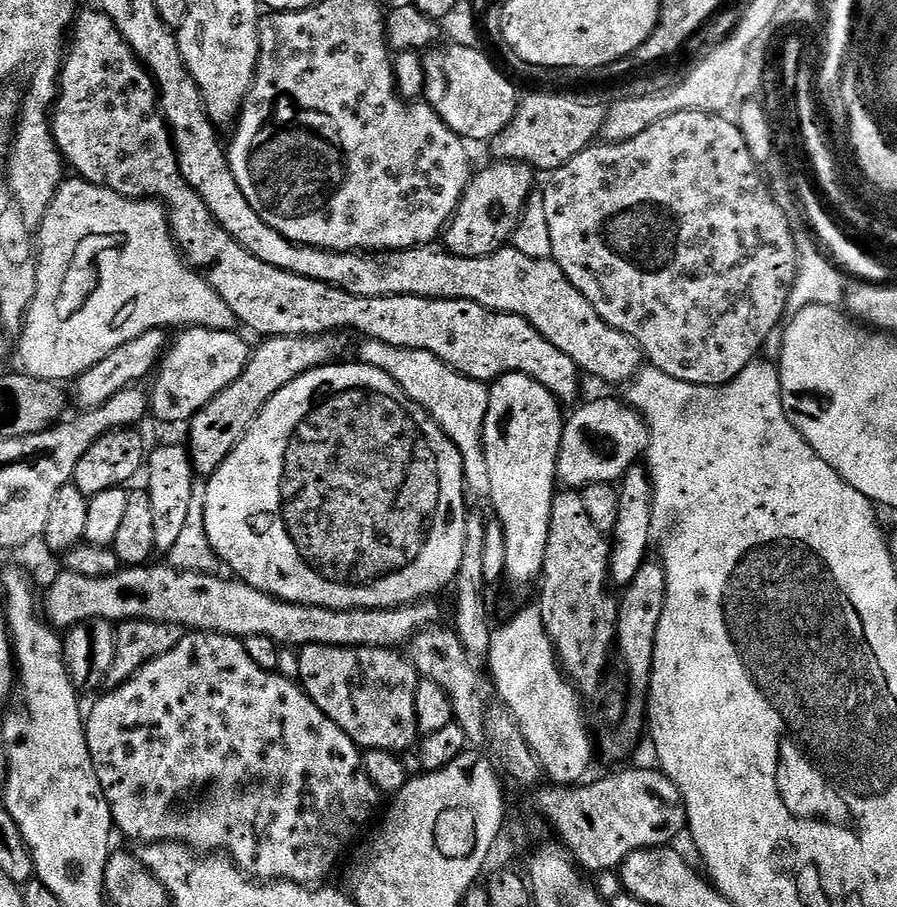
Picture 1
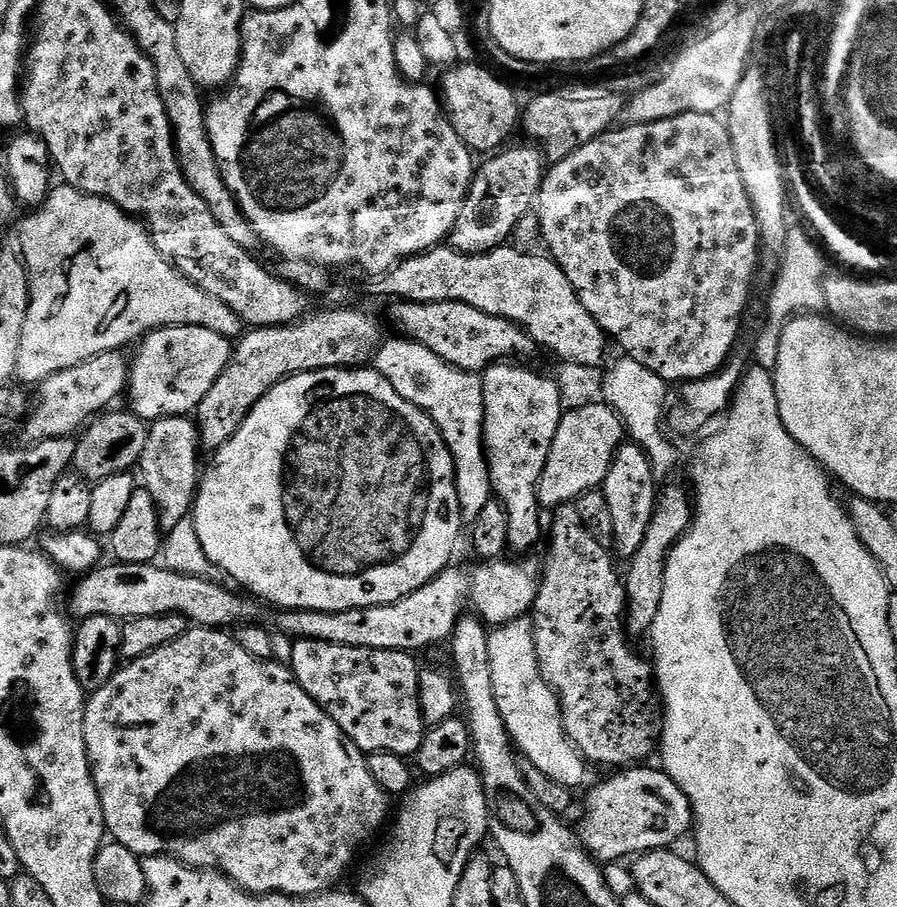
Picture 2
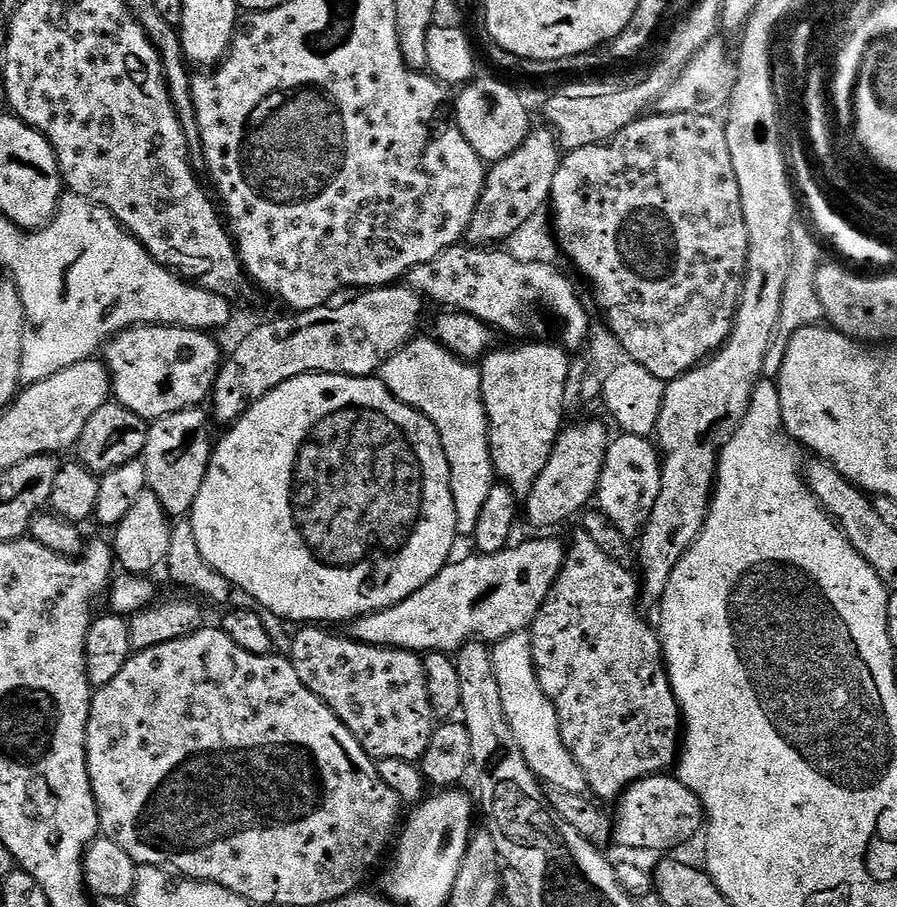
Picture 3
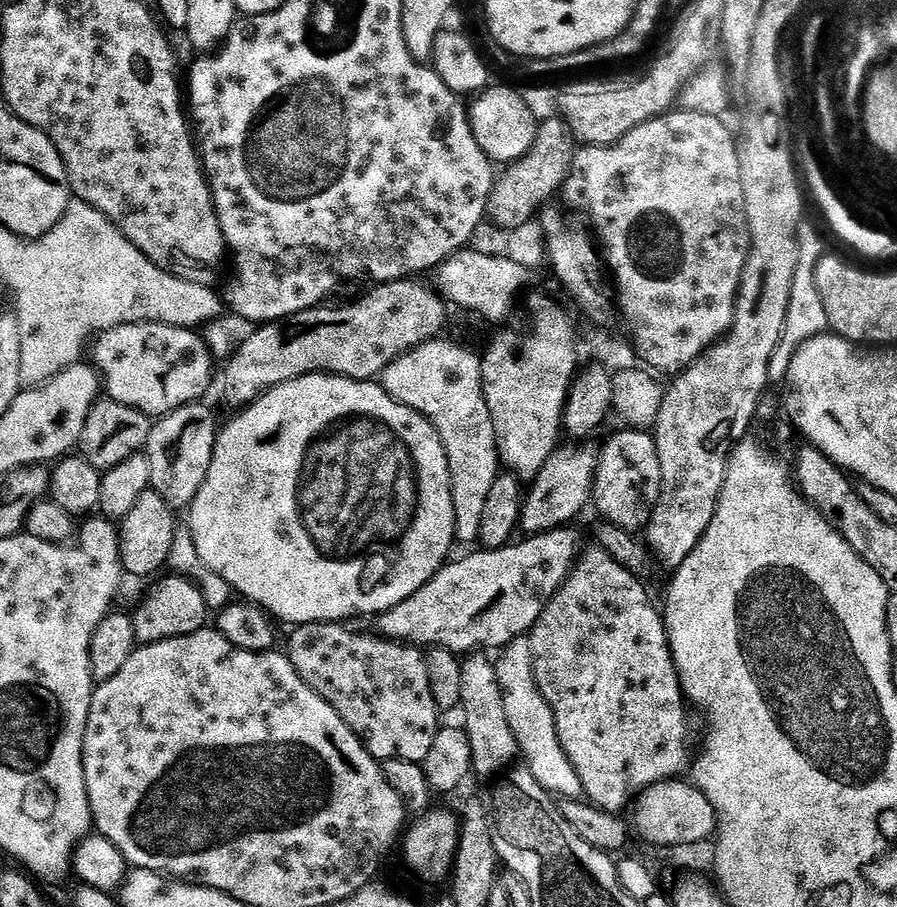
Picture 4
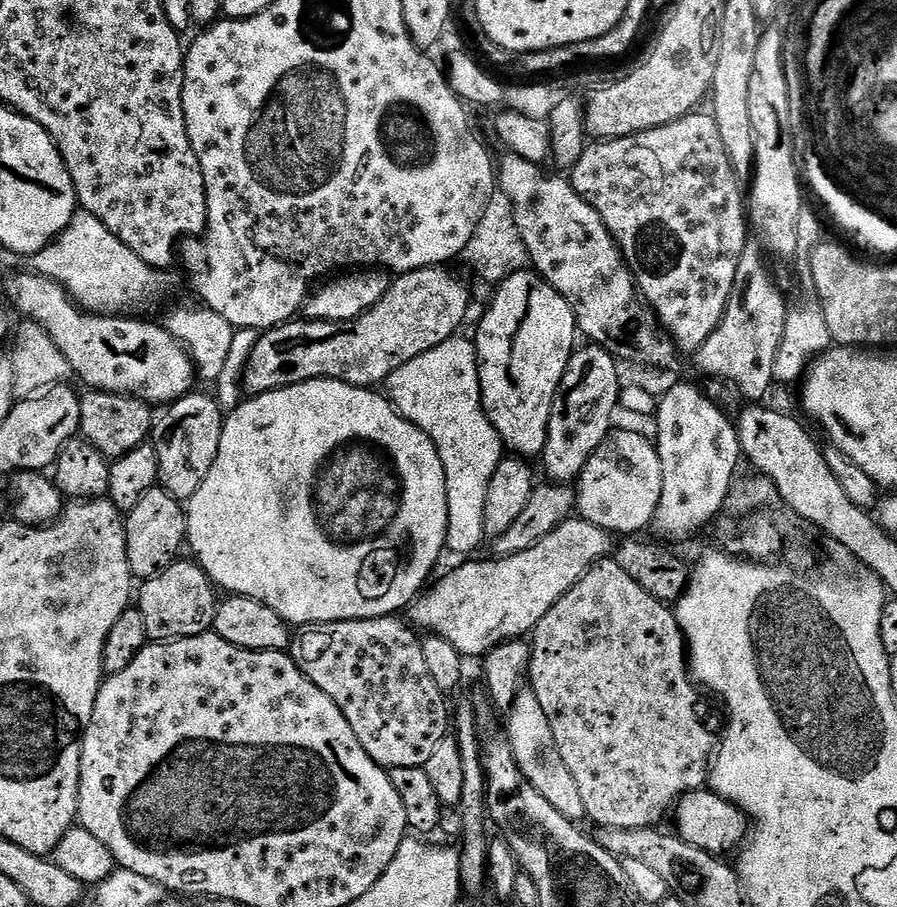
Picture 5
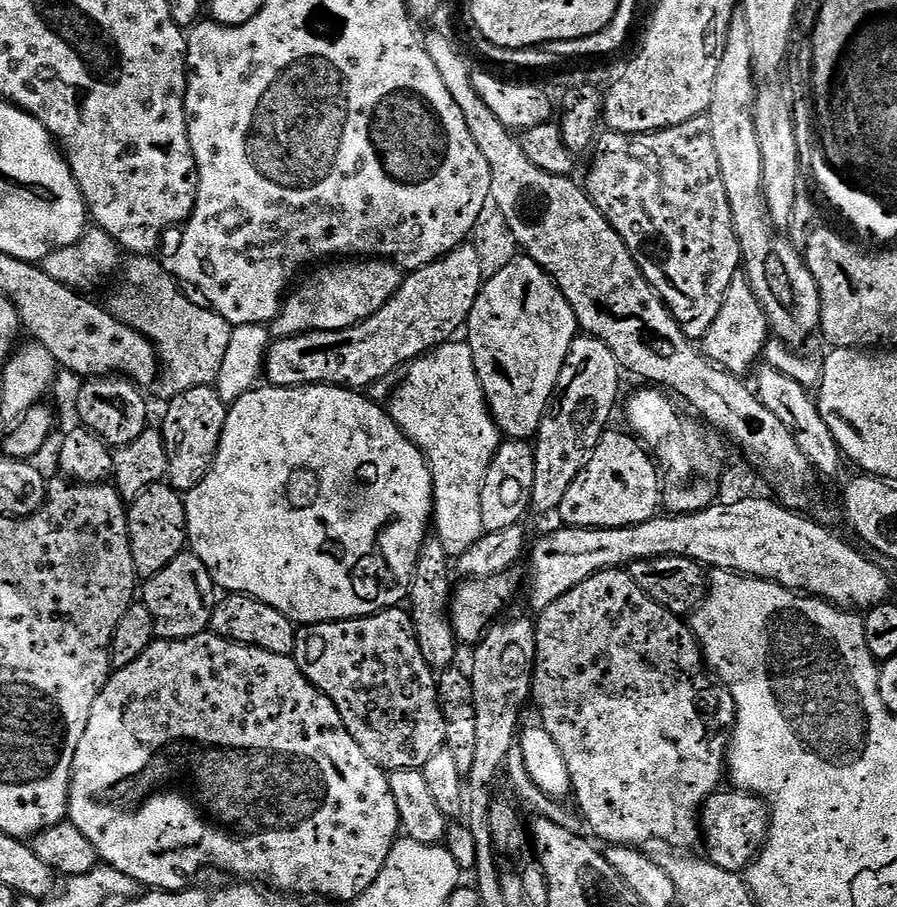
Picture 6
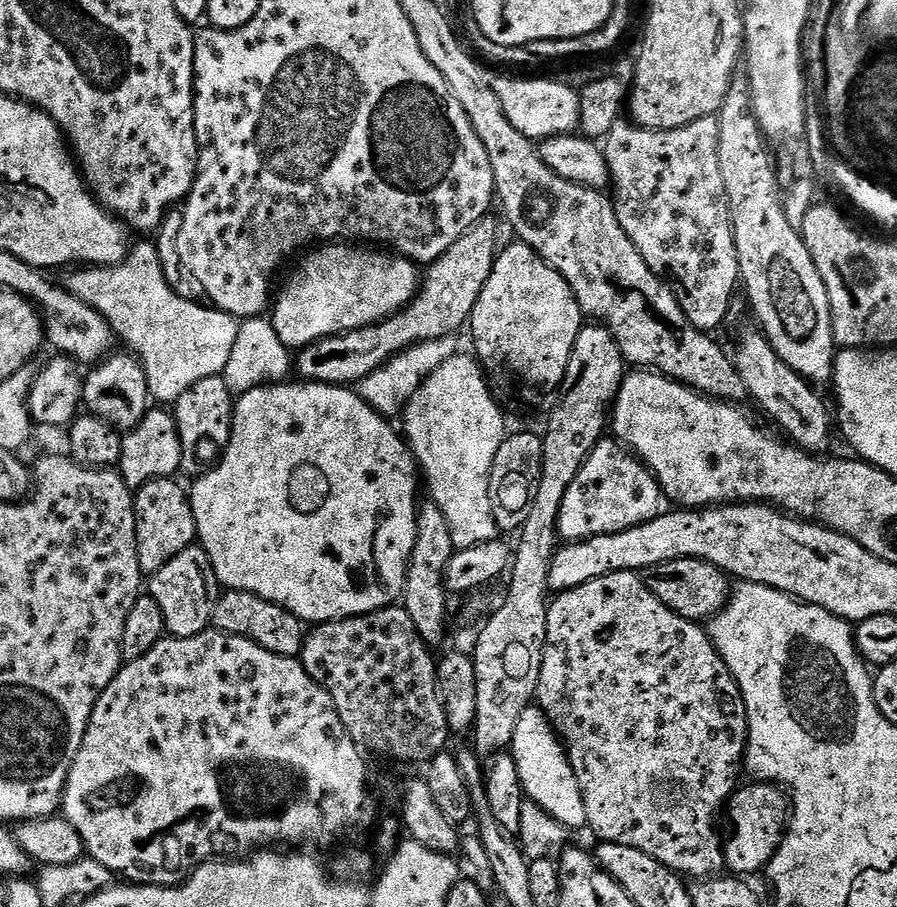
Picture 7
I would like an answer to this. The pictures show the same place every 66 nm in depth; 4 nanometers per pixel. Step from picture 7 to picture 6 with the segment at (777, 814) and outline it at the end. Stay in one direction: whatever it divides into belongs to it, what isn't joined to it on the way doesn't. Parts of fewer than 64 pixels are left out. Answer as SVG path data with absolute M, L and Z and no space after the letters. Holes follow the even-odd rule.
M721 790L711 796L700 813L703 839L708 840L707 859L722 870L743 873L764 850L768 842L770 808L763 796L739 790Z

